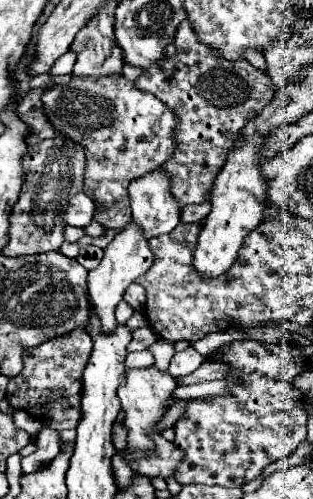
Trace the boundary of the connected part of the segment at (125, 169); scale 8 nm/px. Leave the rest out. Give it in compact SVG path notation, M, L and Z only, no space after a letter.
M124 75L102 79L72 77L66 85L54 85L42 93L48 121L66 139L82 145L86 153L84 193L100 207L94 221L104 229L124 227L130 221L128 185L158 169L174 151L174 127L178 119L152 93L142 93Z

